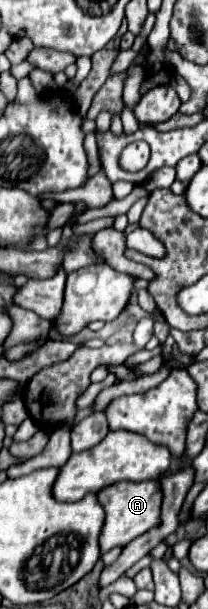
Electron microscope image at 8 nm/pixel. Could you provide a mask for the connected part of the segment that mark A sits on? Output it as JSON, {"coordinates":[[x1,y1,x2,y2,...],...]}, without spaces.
{"coordinates":[[154,480,144,482,118,482,108,488,102,488,98,492,98,500,106,510,106,520,100,536,100,548,102,554,108,552,114,546,126,546,136,536,152,530,160,522,160,510,162,510,162,486]]}

